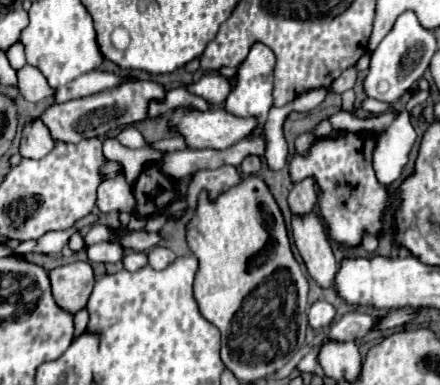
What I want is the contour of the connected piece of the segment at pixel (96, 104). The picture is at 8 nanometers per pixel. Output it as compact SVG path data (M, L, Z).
M124 80L122 84L88 98L70 100L64 104L52 104L50 108L46 108L46 112L40 118L48 126L54 140L76 144L84 138L108 136L116 128L144 122L148 118L150 102L152 100L164 102L164 98L166 98L166 88L154 80Z

